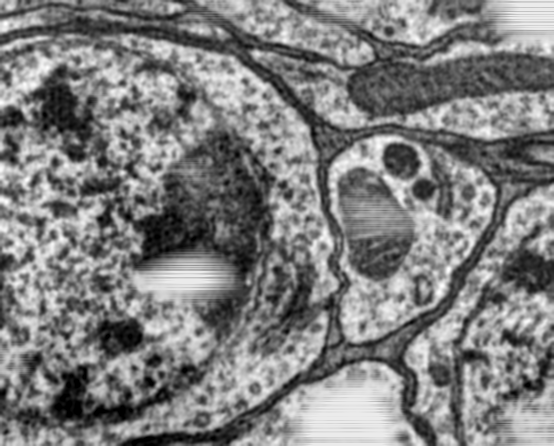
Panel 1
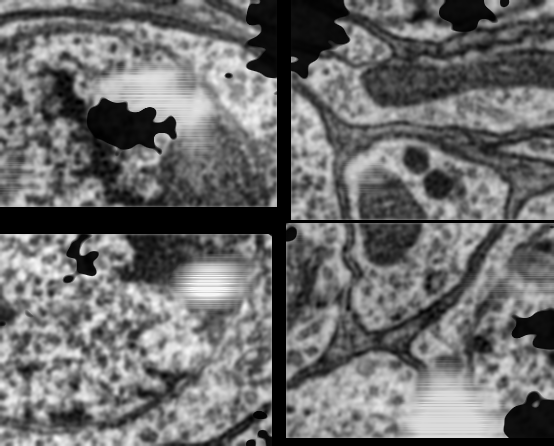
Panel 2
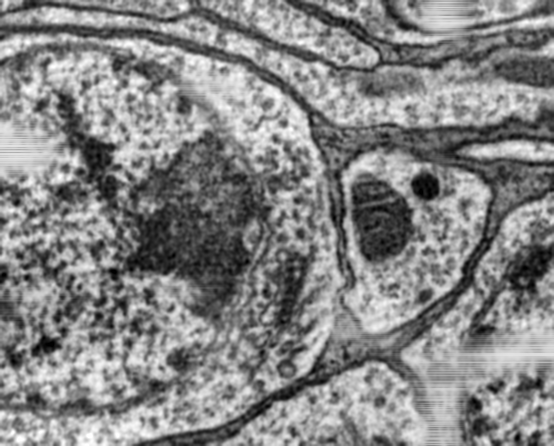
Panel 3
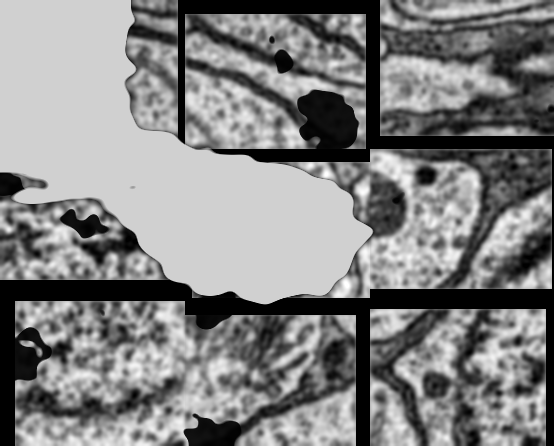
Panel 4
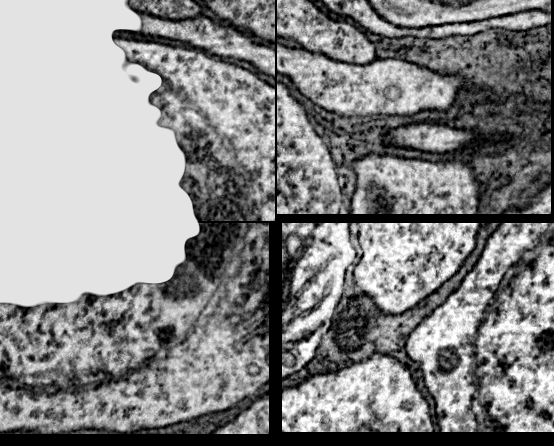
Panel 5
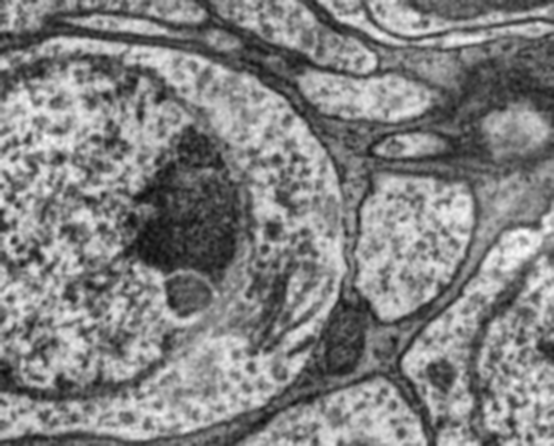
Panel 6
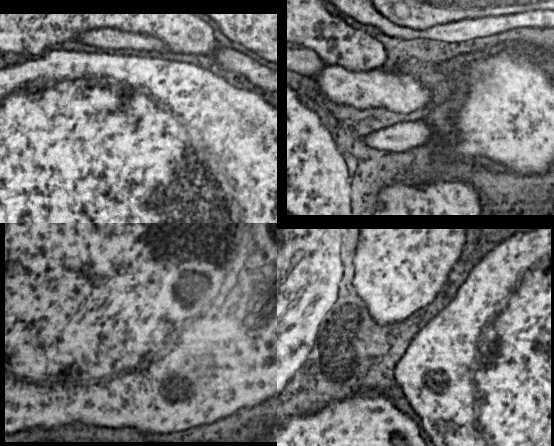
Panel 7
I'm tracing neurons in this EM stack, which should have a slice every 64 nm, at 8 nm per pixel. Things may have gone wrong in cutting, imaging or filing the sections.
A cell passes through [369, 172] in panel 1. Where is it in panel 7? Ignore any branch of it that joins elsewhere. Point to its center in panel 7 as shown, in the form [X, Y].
[407, 249]

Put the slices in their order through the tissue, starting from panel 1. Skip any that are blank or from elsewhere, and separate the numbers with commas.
1, 2, 3, 4, 5, 6, 7

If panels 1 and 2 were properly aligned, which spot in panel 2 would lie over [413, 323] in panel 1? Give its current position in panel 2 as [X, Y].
[421, 315]

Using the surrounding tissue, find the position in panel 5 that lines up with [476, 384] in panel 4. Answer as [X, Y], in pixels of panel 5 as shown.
[489, 359]

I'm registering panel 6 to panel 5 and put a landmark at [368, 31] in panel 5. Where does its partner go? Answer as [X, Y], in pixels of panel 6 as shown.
[371, 41]

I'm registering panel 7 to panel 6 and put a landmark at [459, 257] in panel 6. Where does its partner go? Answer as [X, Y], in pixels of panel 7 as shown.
[455, 262]

